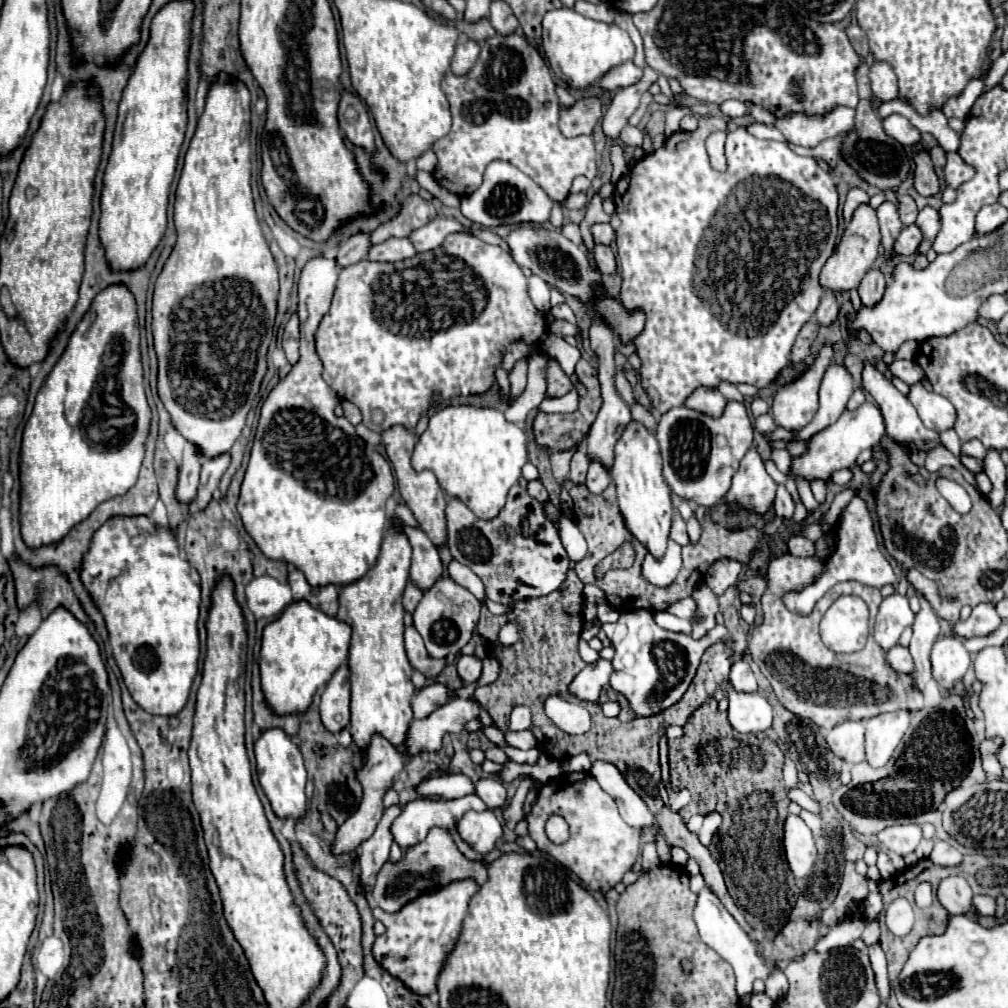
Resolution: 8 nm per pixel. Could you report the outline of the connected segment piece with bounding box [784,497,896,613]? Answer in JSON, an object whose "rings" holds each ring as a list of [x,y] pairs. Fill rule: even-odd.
{"rings":[[[854,497],[850,501],[850,505],[842,511],[840,519],[838,519],[838,531],[836,531],[836,549],[832,553],[832,557],[826,561],[826,571],[816,579],[816,583],[808,585],[806,589],[798,591],[798,593],[788,593],[784,595],[784,601],[788,605],[788,609],[798,611],[798,613],[810,613],[816,605],[816,601],[836,583],[840,581],[860,581],[864,585],[876,587],[880,589],[882,585],[888,583],[896,583],[896,575],[894,569],[890,565],[890,561],[882,555],[880,547],[878,547],[878,539],[874,533],[874,523],[868,511],[866,501],[862,501],[860,497]]]}

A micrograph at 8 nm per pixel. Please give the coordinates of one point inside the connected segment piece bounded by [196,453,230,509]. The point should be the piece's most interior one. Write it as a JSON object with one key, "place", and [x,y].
{"place":[212,469]}

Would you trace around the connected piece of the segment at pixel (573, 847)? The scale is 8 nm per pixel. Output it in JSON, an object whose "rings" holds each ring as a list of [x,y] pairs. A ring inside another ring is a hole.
{"rings":[[[562,773],[560,777],[548,781],[538,791],[538,801],[532,811],[526,815],[528,835],[536,841],[538,849],[552,855],[558,863],[570,869],[580,881],[594,891],[606,893],[610,887],[622,881],[624,873],[632,869],[640,855],[640,829],[628,825],[614,803],[614,799],[602,791],[596,779],[590,773]],[[560,815],[570,827],[570,839],[562,845],[548,841],[546,831],[542,829],[542,819]]]}

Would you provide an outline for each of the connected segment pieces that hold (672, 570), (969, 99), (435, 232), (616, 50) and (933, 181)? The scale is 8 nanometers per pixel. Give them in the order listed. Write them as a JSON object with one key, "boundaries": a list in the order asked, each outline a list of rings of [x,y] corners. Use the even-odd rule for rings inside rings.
{"boundaries":[[[[670,541],[668,549],[666,549],[666,555],[664,555],[664,561],[656,561],[652,555],[646,555],[644,565],[642,565],[642,573],[652,585],[666,587],[676,579],[680,567],[682,567],[680,545]]],[[[976,79],[968,85],[968,89],[964,89],[964,93],[960,97],[954,97],[950,99],[946,105],[944,105],[944,115],[950,119],[950,117],[958,117],[958,119],[966,119],[974,101],[978,99],[978,95],[982,93],[982,87],[984,87],[984,79]]],[[[436,217],[432,219],[428,225],[412,231],[408,235],[410,243],[416,247],[418,253],[422,251],[432,251],[436,247],[442,245],[442,241],[446,239],[446,235],[450,233],[458,233],[458,231],[464,231],[468,227],[464,227],[462,223],[458,223],[456,219],[448,219],[448,217]]],[[[568,7],[546,13],[542,21],[542,47],[556,77],[566,81],[572,89],[592,87],[612,67],[618,67],[634,57],[634,43],[630,41],[626,31],[622,31],[618,25],[608,25],[582,17]]],[[[918,153],[914,157],[916,169],[914,169],[914,187],[922,197],[930,197],[930,195],[938,195],[940,189],[940,179],[934,171],[932,159],[928,153]]]]}

